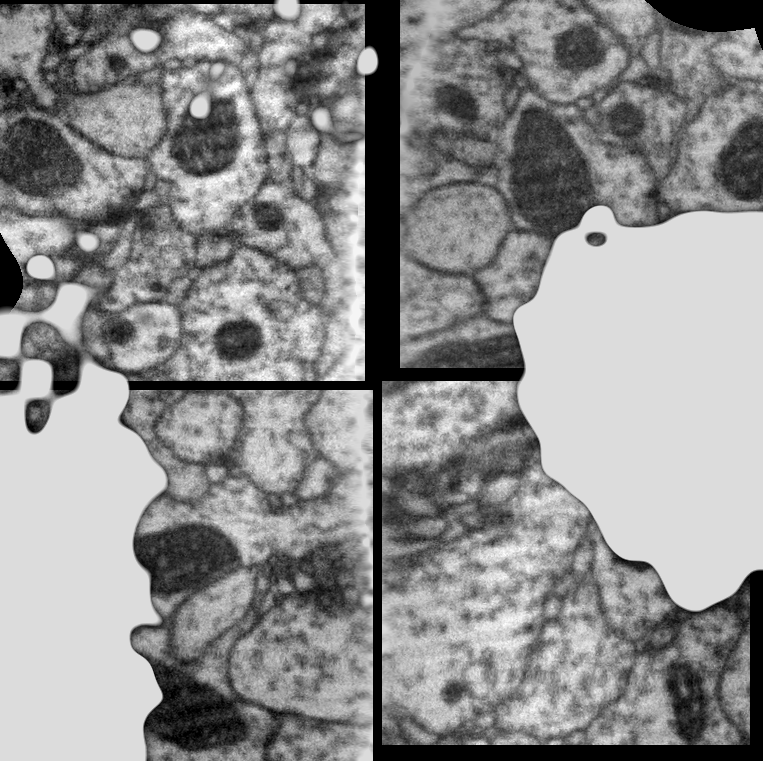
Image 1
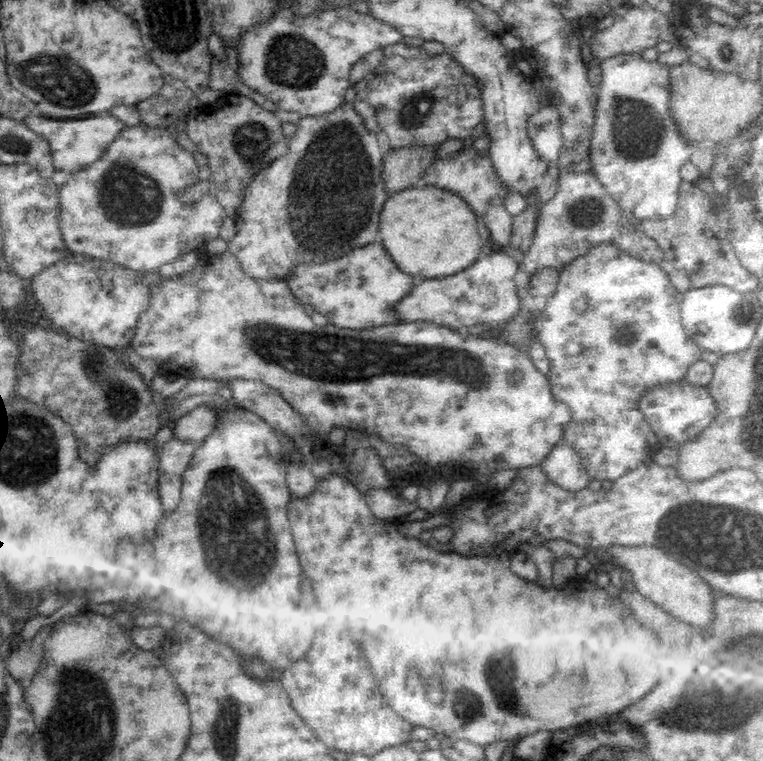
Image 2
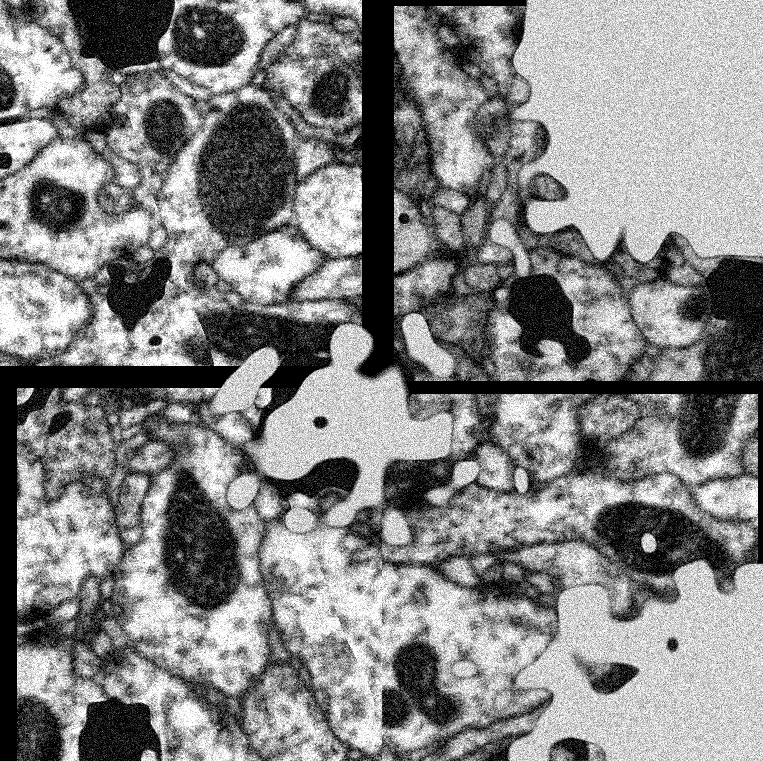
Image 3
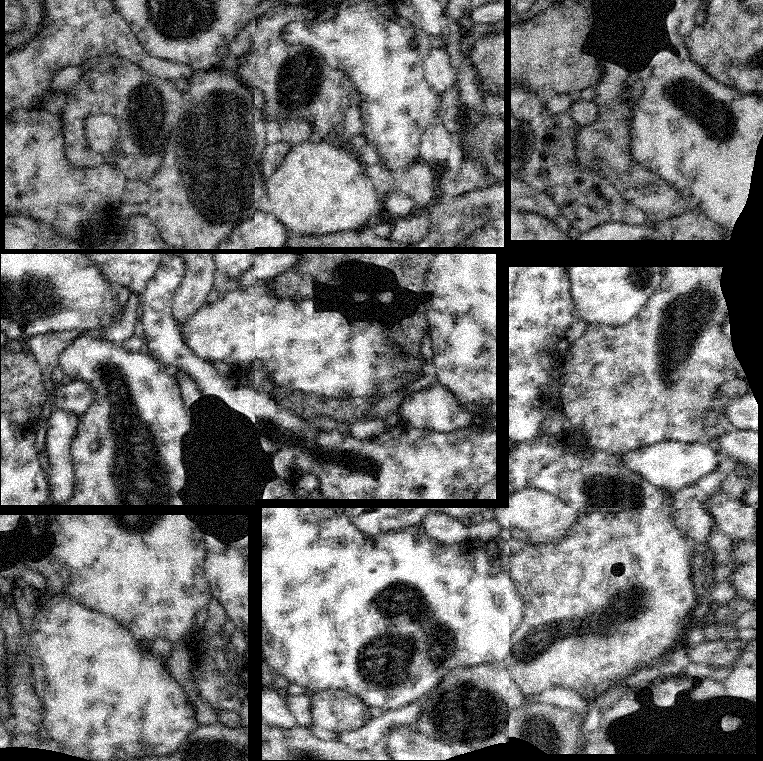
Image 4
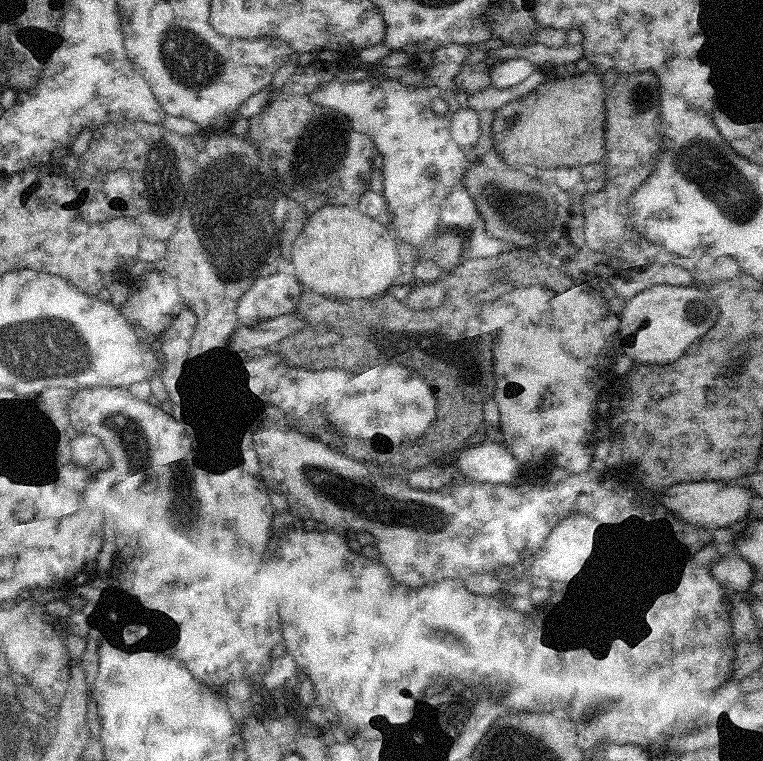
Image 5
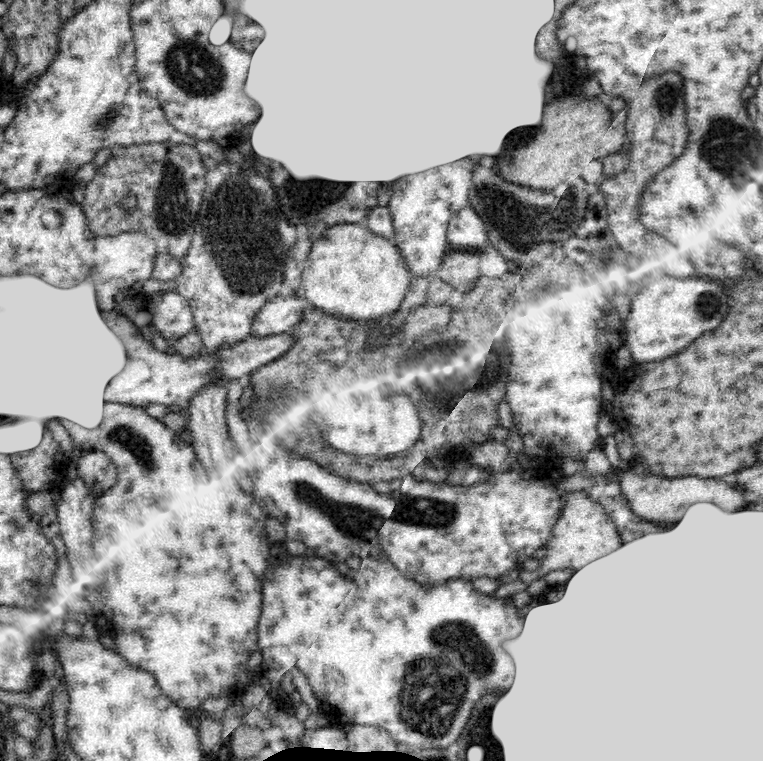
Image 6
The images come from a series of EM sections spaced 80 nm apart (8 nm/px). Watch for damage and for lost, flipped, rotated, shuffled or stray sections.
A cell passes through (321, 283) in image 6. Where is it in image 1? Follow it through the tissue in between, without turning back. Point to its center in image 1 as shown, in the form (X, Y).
(457, 229)

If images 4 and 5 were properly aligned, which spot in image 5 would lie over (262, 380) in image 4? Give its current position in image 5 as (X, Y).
(323, 429)

